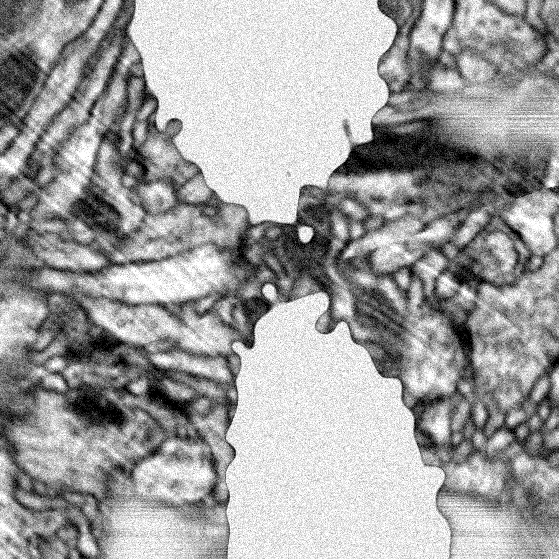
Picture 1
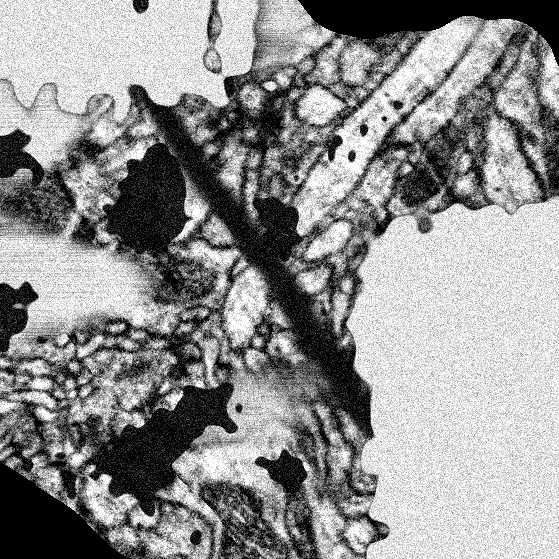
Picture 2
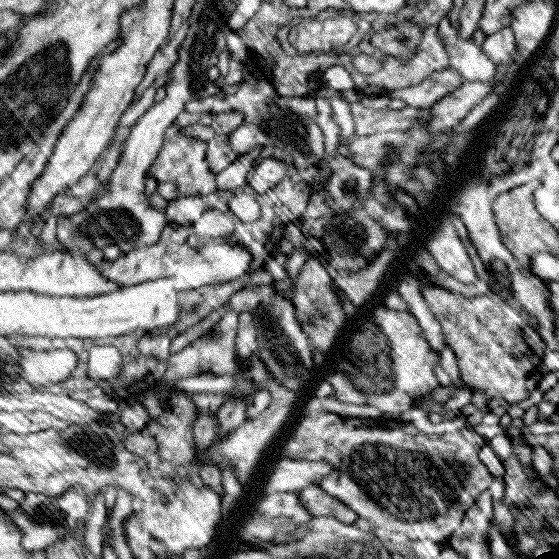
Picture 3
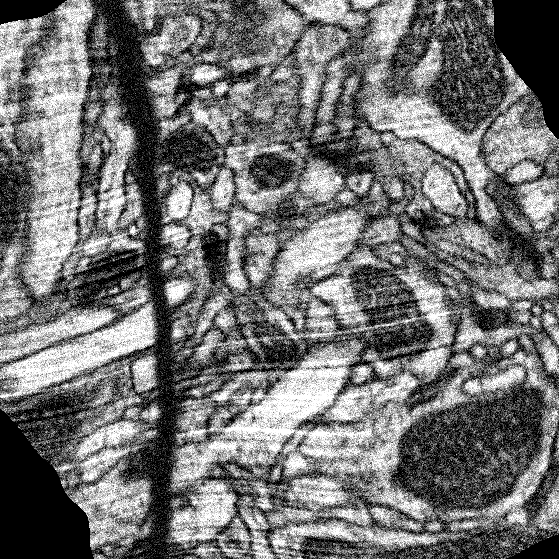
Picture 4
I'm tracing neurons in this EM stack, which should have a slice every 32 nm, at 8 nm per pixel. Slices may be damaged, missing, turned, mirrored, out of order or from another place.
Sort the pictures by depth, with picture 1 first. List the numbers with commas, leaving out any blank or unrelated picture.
1, 3, 2, 4

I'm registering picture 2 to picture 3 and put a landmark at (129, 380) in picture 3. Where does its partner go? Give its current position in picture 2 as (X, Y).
(287, 116)

